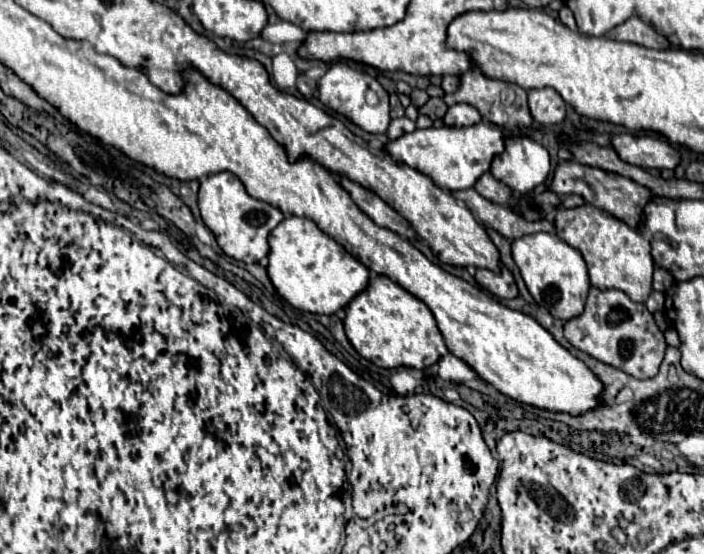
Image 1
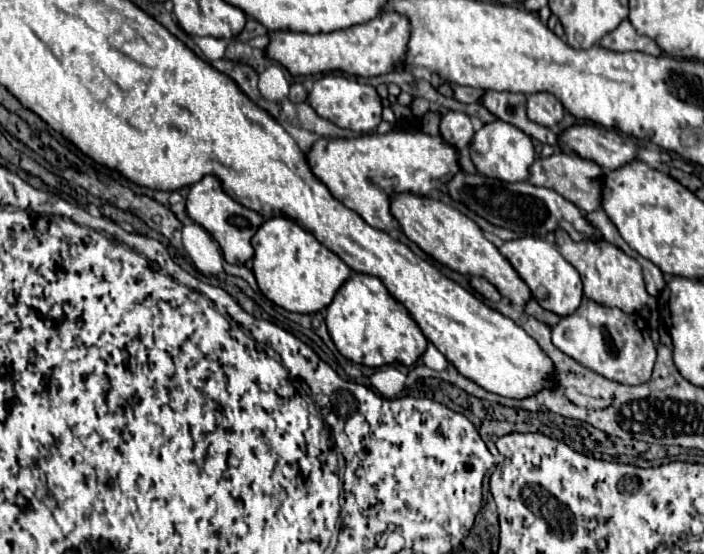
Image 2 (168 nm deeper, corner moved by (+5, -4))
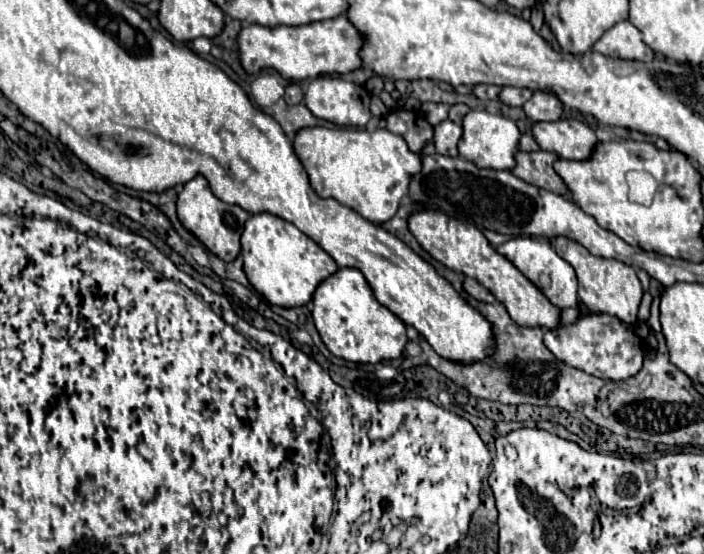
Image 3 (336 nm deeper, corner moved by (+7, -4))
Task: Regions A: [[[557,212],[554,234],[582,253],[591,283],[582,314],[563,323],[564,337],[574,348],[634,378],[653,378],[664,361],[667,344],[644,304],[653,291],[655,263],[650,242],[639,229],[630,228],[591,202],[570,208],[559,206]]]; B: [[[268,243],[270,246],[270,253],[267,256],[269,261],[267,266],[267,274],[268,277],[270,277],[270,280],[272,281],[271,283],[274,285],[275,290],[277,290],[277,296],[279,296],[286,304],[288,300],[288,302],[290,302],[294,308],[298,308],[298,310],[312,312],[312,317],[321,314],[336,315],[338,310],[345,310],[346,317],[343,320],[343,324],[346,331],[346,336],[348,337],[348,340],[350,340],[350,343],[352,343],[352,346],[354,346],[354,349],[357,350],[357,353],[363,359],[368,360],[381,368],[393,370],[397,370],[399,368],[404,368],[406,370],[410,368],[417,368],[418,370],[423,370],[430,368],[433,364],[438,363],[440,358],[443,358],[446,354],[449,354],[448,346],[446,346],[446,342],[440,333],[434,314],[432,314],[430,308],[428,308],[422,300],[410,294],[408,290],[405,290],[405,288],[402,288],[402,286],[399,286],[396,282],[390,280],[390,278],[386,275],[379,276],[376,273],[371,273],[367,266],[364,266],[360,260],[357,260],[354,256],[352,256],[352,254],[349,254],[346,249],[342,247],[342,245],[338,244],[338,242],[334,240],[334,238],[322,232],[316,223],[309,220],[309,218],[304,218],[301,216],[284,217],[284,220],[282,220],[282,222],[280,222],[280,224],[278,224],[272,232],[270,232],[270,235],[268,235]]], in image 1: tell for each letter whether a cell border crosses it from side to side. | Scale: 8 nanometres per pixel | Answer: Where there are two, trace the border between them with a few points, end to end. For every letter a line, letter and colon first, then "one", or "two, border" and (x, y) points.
A: two, border (591, 287), (620, 289), (635, 301), (644, 302)
B: two, border (371, 273), (368, 285), (345, 309)

